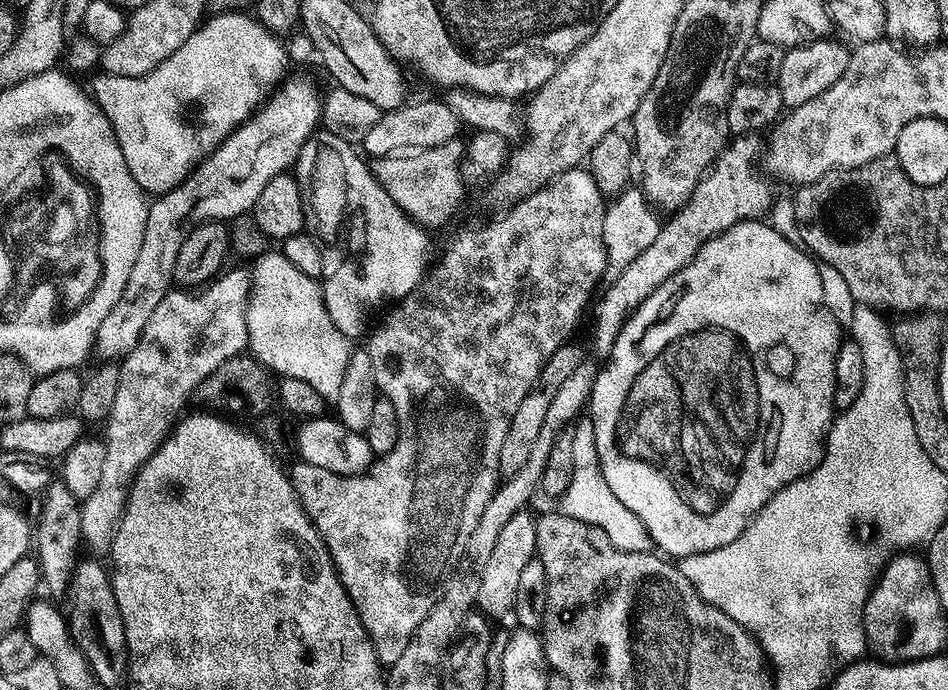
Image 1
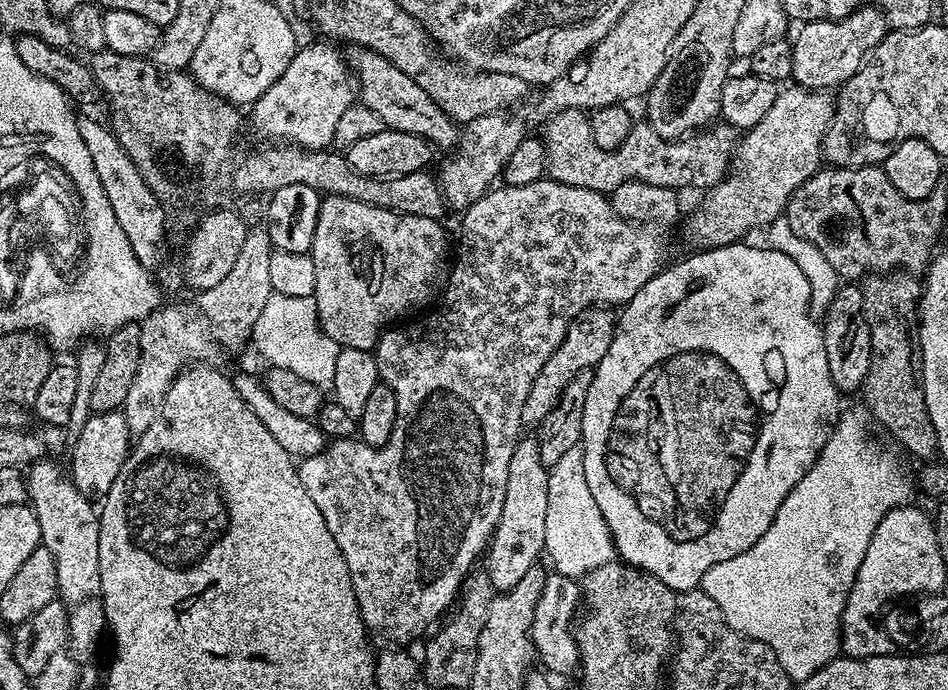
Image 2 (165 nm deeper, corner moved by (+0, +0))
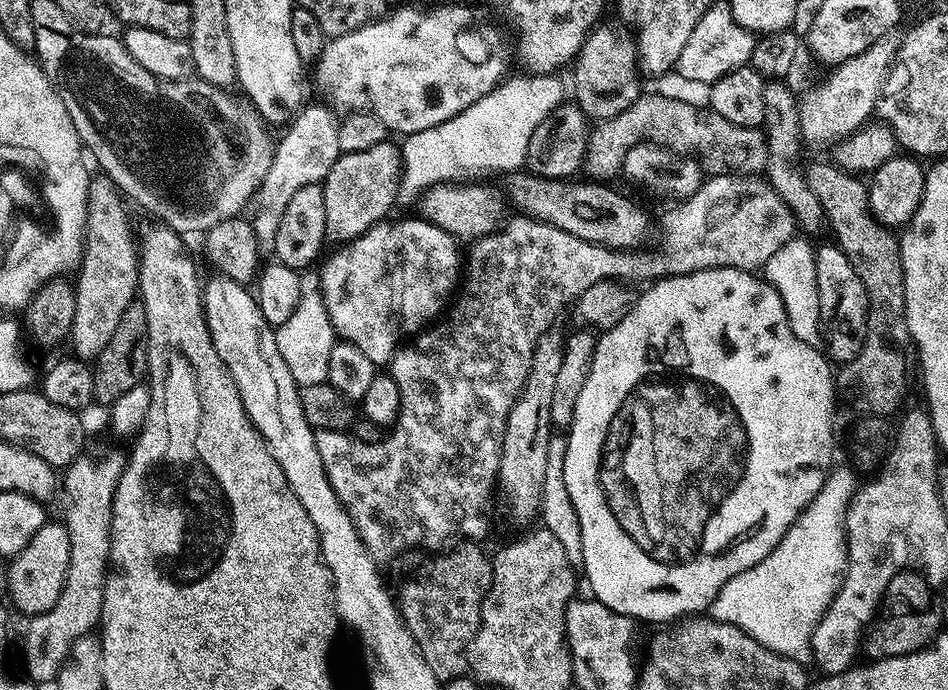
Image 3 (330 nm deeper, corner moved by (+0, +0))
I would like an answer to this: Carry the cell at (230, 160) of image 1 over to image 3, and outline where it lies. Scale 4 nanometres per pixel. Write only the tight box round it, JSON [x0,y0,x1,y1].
[314,4,505,137]

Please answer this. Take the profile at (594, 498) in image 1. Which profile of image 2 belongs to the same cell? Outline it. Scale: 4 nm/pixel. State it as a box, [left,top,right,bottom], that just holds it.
[544,444,616,578]

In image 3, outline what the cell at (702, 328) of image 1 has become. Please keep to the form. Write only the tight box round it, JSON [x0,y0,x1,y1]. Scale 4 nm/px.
[564,268,838,622]

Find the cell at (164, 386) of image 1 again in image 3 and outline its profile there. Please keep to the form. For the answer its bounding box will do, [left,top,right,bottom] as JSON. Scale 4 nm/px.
[250,103,342,254]

